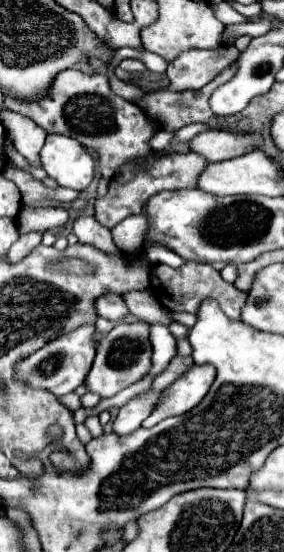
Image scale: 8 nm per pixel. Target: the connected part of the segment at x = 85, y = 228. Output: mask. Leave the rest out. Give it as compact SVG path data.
M94 216L77 218L73 223L73 233L76 234L80 243L94 244L100 250L114 252L114 248L116 248L112 244L110 230L106 226L100 226L100 222L96 222Z

